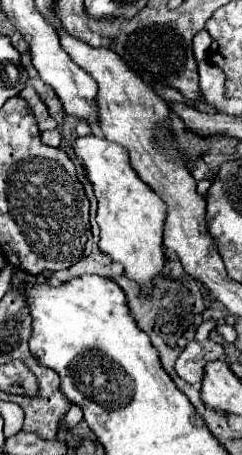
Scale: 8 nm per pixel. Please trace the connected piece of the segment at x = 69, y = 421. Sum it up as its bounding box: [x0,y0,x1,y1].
[58,405,82,431]

